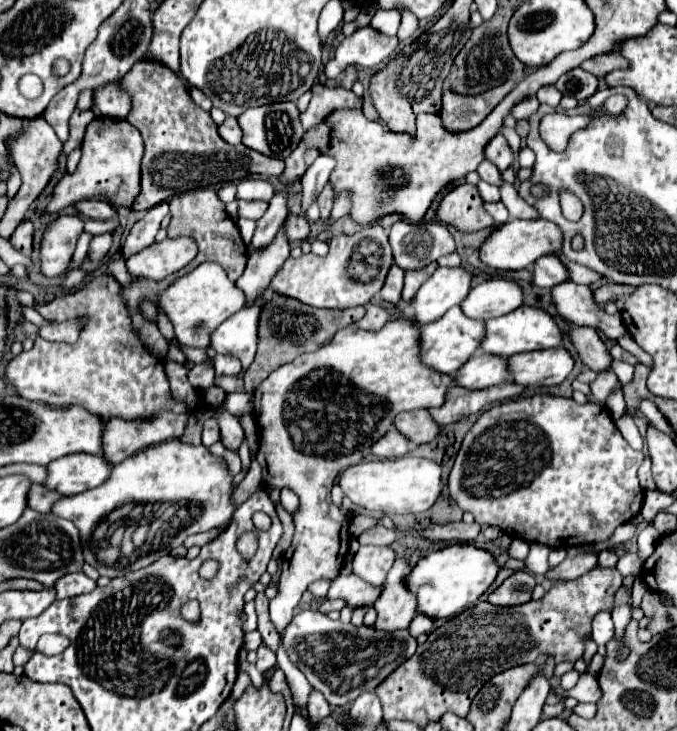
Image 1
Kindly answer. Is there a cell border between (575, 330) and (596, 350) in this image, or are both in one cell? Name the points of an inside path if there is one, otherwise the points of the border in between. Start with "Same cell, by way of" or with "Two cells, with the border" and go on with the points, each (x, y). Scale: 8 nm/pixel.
Same cell, by way of (589, 336)

